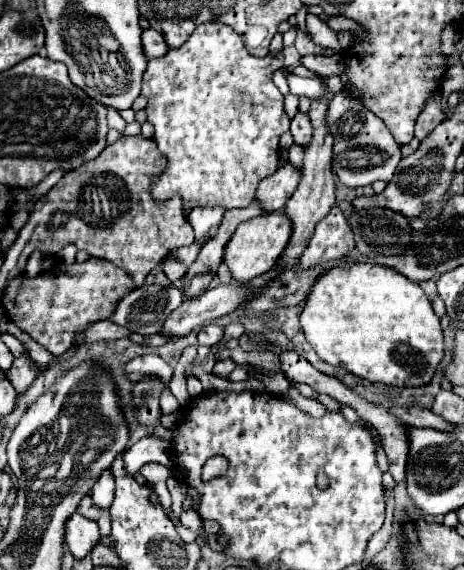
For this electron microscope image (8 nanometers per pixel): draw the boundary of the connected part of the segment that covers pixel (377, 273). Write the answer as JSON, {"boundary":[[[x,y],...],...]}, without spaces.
{"boundary":[[[352,264],[324,272],[304,302],[300,324],[304,328],[306,340],[324,362],[340,366],[368,382],[380,382],[398,388],[420,388],[430,384],[438,364],[444,358],[440,318],[434,314],[432,304],[420,284],[408,280],[394,268],[380,264]]]}

